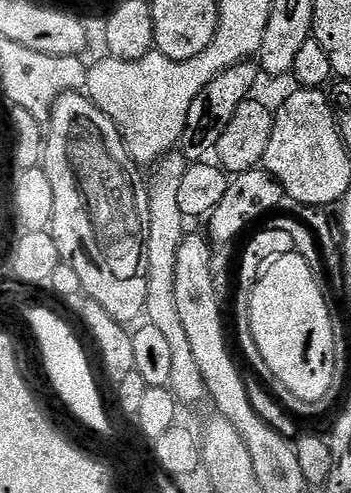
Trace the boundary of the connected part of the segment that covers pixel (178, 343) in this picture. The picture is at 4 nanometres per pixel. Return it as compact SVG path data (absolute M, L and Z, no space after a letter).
M174 150L161 157L152 169L153 177L147 180L149 189L149 218L145 230L145 277L147 278L147 302L145 303L144 319L151 326L156 326L163 334L167 346L171 349L171 382L169 391L173 393L178 405L206 403L209 391L203 382L203 374L199 374L199 362L195 362L195 354L191 351L191 341L187 338L187 330L179 318L179 310L175 306L175 266L177 251L187 235L187 218L179 210L179 182L183 178L187 161L180 151Z

